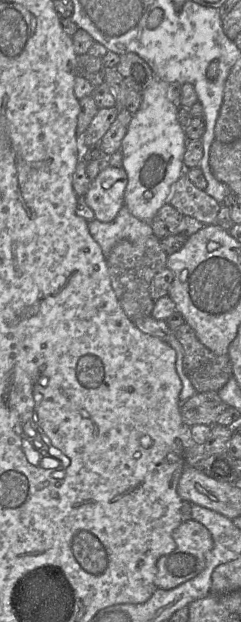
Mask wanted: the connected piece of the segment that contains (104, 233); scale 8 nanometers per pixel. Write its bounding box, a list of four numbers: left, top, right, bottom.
[88,205,153,259]

